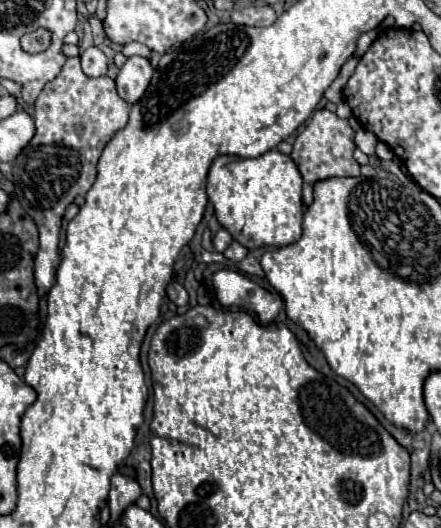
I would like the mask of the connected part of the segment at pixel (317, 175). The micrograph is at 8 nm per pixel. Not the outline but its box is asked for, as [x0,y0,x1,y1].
[292,110,360,206]

